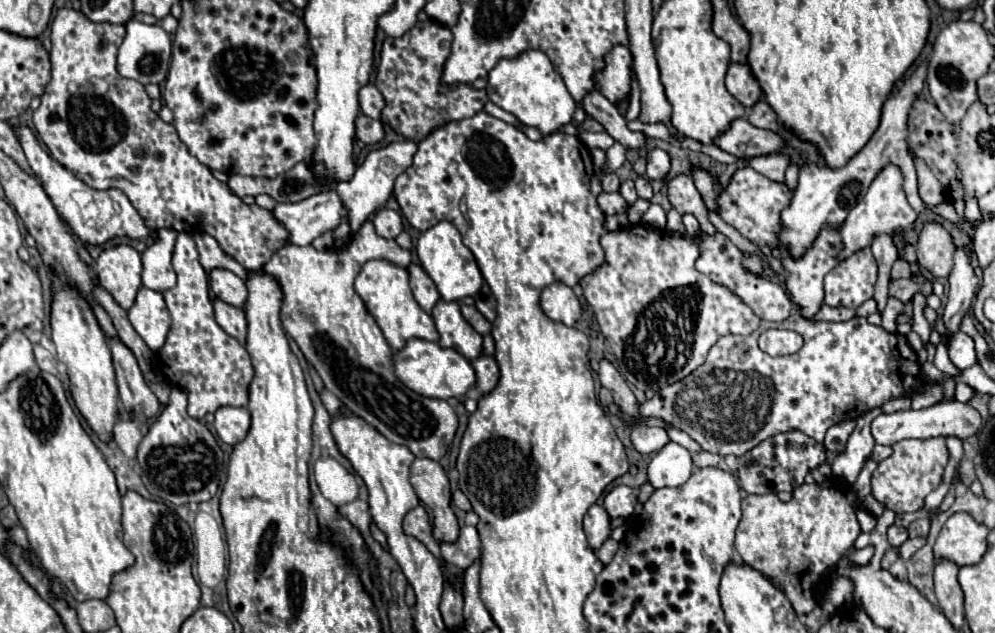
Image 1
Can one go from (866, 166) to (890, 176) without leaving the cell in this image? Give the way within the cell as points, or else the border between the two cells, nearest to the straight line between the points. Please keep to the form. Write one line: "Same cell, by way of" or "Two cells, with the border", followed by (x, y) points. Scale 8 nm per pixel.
Two cells, with the border (862, 195), (868, 193), (874, 178), (886, 166), (897, 166), (903, 176), (903, 189), (907, 194), (910, 206), (919, 215)

